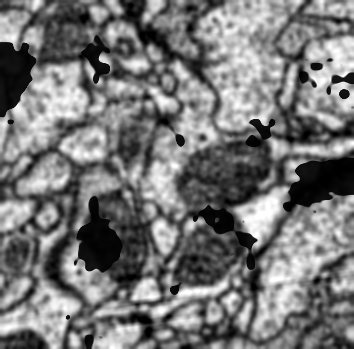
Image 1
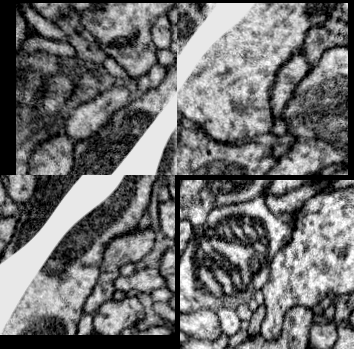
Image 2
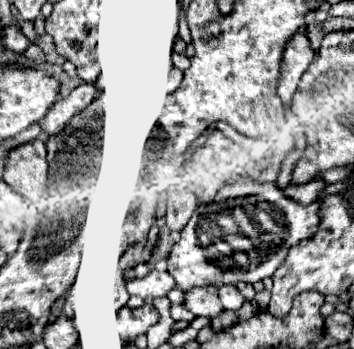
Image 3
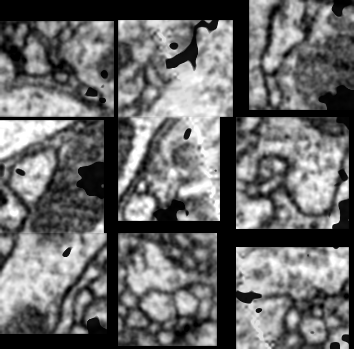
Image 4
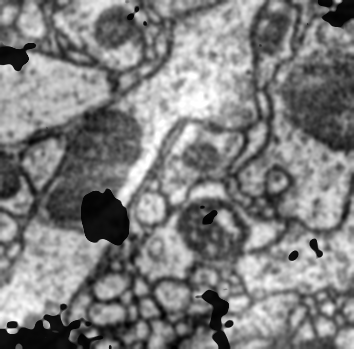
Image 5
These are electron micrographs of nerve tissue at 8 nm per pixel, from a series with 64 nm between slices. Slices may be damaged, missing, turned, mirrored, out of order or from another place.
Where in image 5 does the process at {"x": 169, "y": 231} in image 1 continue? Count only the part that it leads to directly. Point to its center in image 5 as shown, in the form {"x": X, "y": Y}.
{"x": 152, "y": 207}

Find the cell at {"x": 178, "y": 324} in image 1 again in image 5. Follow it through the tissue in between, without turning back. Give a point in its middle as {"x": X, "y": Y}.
{"x": 174, "y": 296}

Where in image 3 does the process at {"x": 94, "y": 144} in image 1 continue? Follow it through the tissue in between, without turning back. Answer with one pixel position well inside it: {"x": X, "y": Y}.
{"x": 80, "y": 98}

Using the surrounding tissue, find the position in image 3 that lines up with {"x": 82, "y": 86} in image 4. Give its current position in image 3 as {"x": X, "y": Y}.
{"x": 56, "y": 57}

